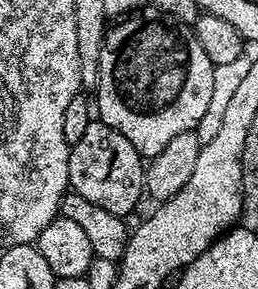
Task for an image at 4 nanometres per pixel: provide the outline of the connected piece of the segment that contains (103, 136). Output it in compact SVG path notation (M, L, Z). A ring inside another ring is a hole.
M93 118L89 126L85 126L85 134L77 138L77 142L71 145L69 154L69 188L70 191L81 194L85 202L93 202L93 206L101 206L101 210L109 210L109 214L130 217L129 214L139 204L139 199L145 196L145 160L138 150L125 138L125 134L117 134L113 126L106 124L104 120Z

